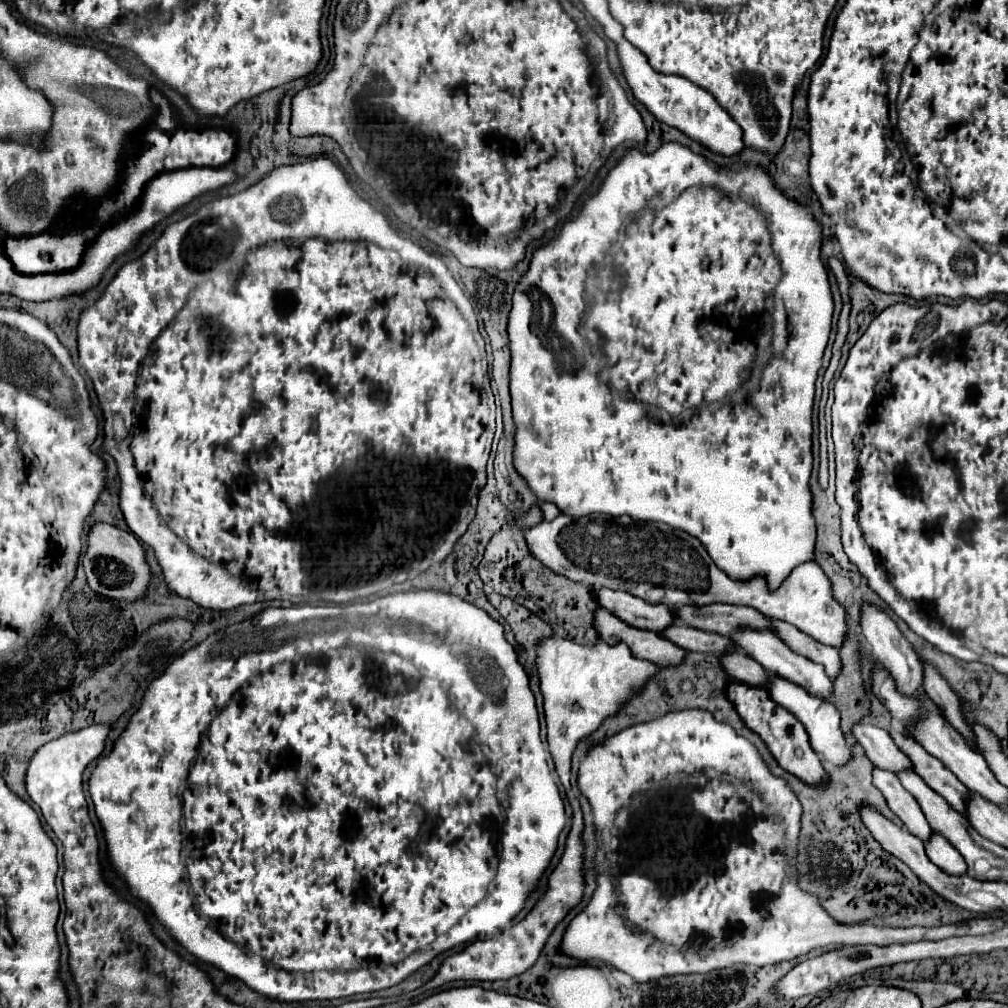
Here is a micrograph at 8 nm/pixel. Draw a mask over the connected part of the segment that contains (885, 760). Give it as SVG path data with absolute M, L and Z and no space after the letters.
M859 721L855 723L855 727L851 727L851 733L855 741L865 749L865 755L875 767L883 767L891 773L899 773L901 769L913 767L907 755L899 751L899 747L893 743L885 729L879 729L867 721Z

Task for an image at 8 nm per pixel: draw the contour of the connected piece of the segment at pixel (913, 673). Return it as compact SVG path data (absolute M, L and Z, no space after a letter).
M865 603L863 609L861 609L861 631L863 631L863 637L871 643L871 649L873 649L873 657L879 659L879 663L889 669L891 677L897 681L897 687L903 691L903 693L909 693L909 695L915 695L919 693L921 685L923 685L923 665L917 657L917 653L913 651L911 643L903 637L903 633L897 629L895 621L877 605L873 603Z

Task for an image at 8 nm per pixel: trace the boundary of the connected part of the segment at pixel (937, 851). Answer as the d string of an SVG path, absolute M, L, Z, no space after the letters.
M937 831L931 833L931 839L925 843L925 851L927 857L949 875L963 875L967 871L963 855L959 855L959 851L951 847L951 843L947 843L947 839L943 839Z

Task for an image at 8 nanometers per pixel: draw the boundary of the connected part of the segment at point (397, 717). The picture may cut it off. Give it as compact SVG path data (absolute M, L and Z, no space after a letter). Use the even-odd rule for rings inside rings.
M441 591L393 593L393 595L379 597L375 601L369 601L369 603L351 603L351 605L269 607L269 609L261 611L259 615L255 615L253 623L249 623L249 619L247 619L243 623L227 627L225 633L223 631L213 633L203 643L199 643L195 649L189 649L181 657L177 657L165 669L165 673L161 677L151 681L149 689L143 697L141 709L133 715L131 723L127 725L123 735L117 739L113 751L107 757L103 757L97 763L97 767L93 769L93 773L89 777L89 793L95 803L97 817L105 829L105 839L107 839L113 867L129 883L131 893L153 909L153 913L169 929L173 939L177 939L197 959L211 963L233 977L239 977L253 991L267 995L271 999L279 999L279 1001L337 999L337 997L351 997L357 993L387 989L387 987L403 981L407 975L417 971L421 965L429 963L435 955L439 955L459 943L469 943L479 937L489 937L495 931L501 931L523 909L527 893L531 893L535 889L539 877L549 867L549 861L557 849L559 833L563 831L565 821L567 821L559 789L557 789L557 785L551 777L549 765L547 765L547 751L541 743L535 697L533 697L533 691L529 689L529 679L527 679L523 665L517 661L513 647L507 643L507 639L503 635L503 627L497 621L493 621L483 609L475 607L473 603L463 601L449 593L441 593ZM347 645L371 647L371 652L359 651L356 647L347 647ZM327 647L345 647L345 649L331 649L323 655L311 657L311 653L325 651ZM182 791L183 815L187 821L185 864L180 856L185 837L180 826L182 804L179 795L182 794ZM499 803L505 805L505 825L501 829L501 859L499 859L499 869L495 875L495 855L497 855L495 837L497 837L497 829L503 821L503 811L501 811ZM185 865L187 865L187 883L189 883L191 891L187 891L184 877ZM191 893L195 895L195 901L199 903L199 911L205 915L205 919L199 915L195 901L191 901ZM264 959L273 961L275 965L281 965L281 969L287 969L287 971L279 971L279 967L264 966Z

